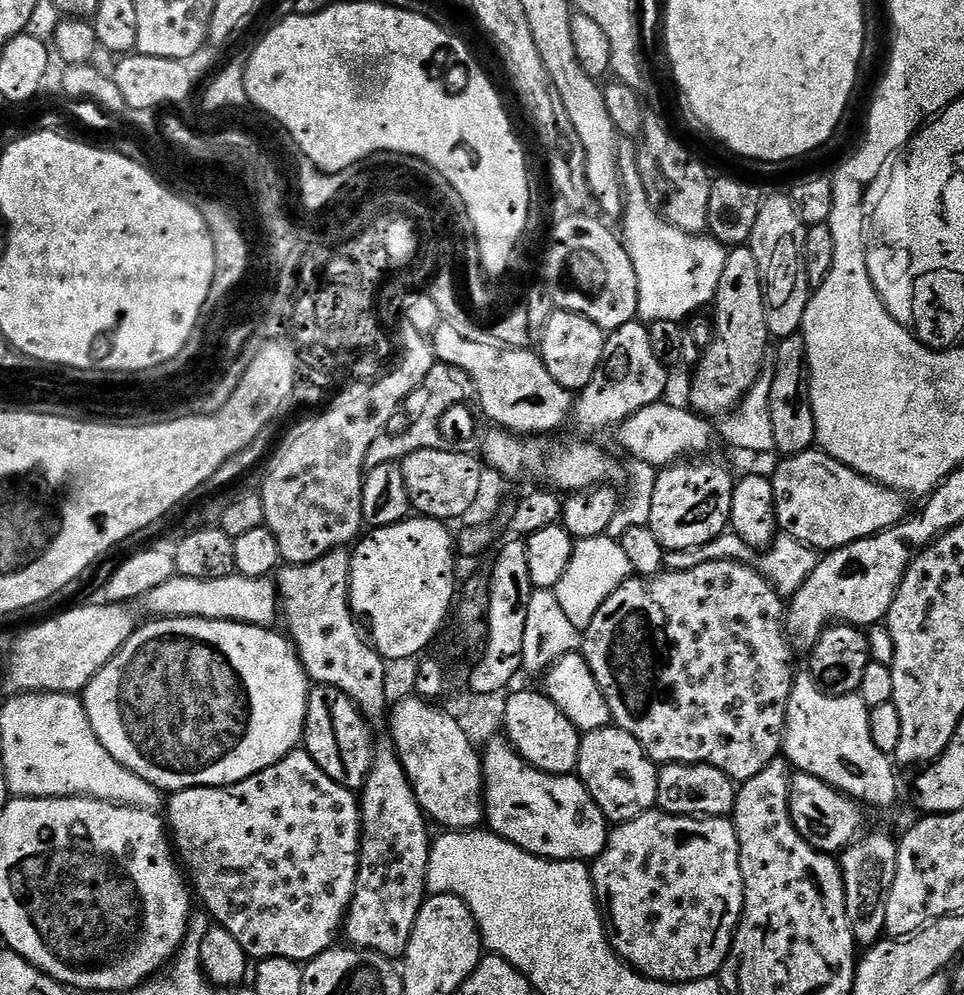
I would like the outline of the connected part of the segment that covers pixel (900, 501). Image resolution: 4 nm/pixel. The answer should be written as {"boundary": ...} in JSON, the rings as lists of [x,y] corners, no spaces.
{"boundary":[[[809,450],[781,459],[780,462],[776,473],[771,473],[770,476],[774,486],[774,506],[780,523],[779,531],[783,535],[792,536],[806,548],[827,554],[834,548],[845,548],[856,540],[865,540],[868,536],[885,532],[909,515],[909,501],[905,493],[896,492],[893,488],[887,488],[877,480],[870,479],[869,476],[858,474],[850,466],[838,462],[823,450]]]}

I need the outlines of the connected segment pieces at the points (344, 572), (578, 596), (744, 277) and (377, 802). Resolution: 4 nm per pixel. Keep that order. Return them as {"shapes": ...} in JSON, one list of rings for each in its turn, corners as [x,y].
{"shapes":[[[[337,550],[309,564],[290,564],[281,567],[274,583],[278,589],[282,620],[288,623],[287,635],[295,647],[296,655],[299,656],[300,664],[304,667],[309,681],[313,685],[329,684],[342,690],[342,694],[349,696],[359,706],[360,712],[368,719],[369,724],[379,726],[383,720],[385,723],[386,713],[390,708],[390,699],[388,700],[387,696],[388,672],[384,669],[384,657],[377,654],[371,643],[366,642],[361,625],[353,616],[352,607],[348,605],[351,561],[352,557],[347,551]]],[[[600,535],[573,543],[570,562],[562,578],[558,578],[554,591],[566,618],[570,618],[575,628],[583,630],[594,622],[594,614],[598,614],[602,602],[606,602],[606,598],[610,598],[610,594],[614,594],[622,582],[633,579],[633,576],[630,558],[626,558],[626,550],[622,550],[619,539]]],[[[747,246],[731,249],[726,258],[726,267],[722,270],[722,279],[718,282],[714,309],[716,308],[716,341],[709,348],[703,349],[700,363],[695,365],[692,376],[692,389],[688,396],[692,399],[691,407],[705,418],[723,418],[735,412],[744,396],[752,389],[754,382],[760,377],[761,368],[765,367],[764,355],[769,355],[768,323],[764,309],[764,291],[762,290],[762,274],[758,274],[758,262],[754,259],[752,249]]],[[[377,739],[374,744],[372,766],[362,791],[360,801],[360,865],[352,904],[344,918],[343,935],[348,935],[347,943],[369,952],[378,952],[389,958],[403,957],[418,918],[418,910],[423,906],[428,892],[428,859],[430,858],[429,821],[420,809],[420,803],[412,789],[391,739]]]]}

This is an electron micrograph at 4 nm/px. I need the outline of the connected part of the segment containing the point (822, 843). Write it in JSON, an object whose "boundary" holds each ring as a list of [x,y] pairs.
{"boundary":[[[796,772],[793,775],[788,805],[798,834],[802,834],[802,838],[806,838],[806,842],[819,852],[839,854],[865,831],[865,809],[857,801],[834,786],[822,782],[822,778],[814,778],[805,772]]]}

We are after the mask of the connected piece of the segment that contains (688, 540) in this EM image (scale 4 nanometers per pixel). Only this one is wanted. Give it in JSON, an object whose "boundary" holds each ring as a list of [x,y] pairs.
{"boundary":[[[677,462],[661,471],[654,486],[648,529],[667,551],[706,546],[729,527],[734,476],[720,464]]]}

